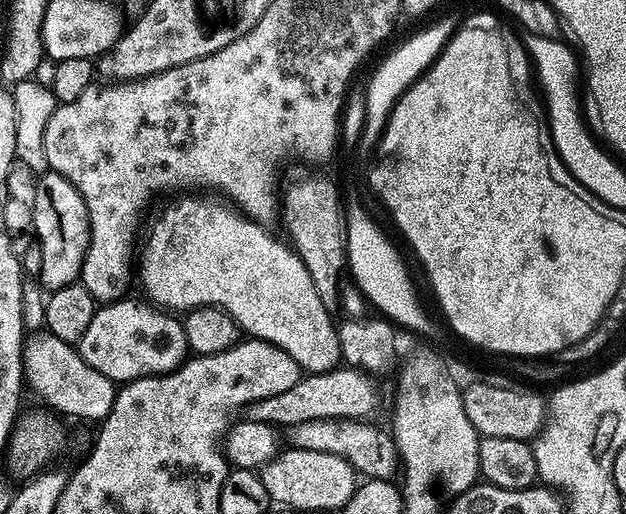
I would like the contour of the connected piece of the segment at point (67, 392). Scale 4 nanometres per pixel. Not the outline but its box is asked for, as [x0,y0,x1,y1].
[24,330,118,420]

